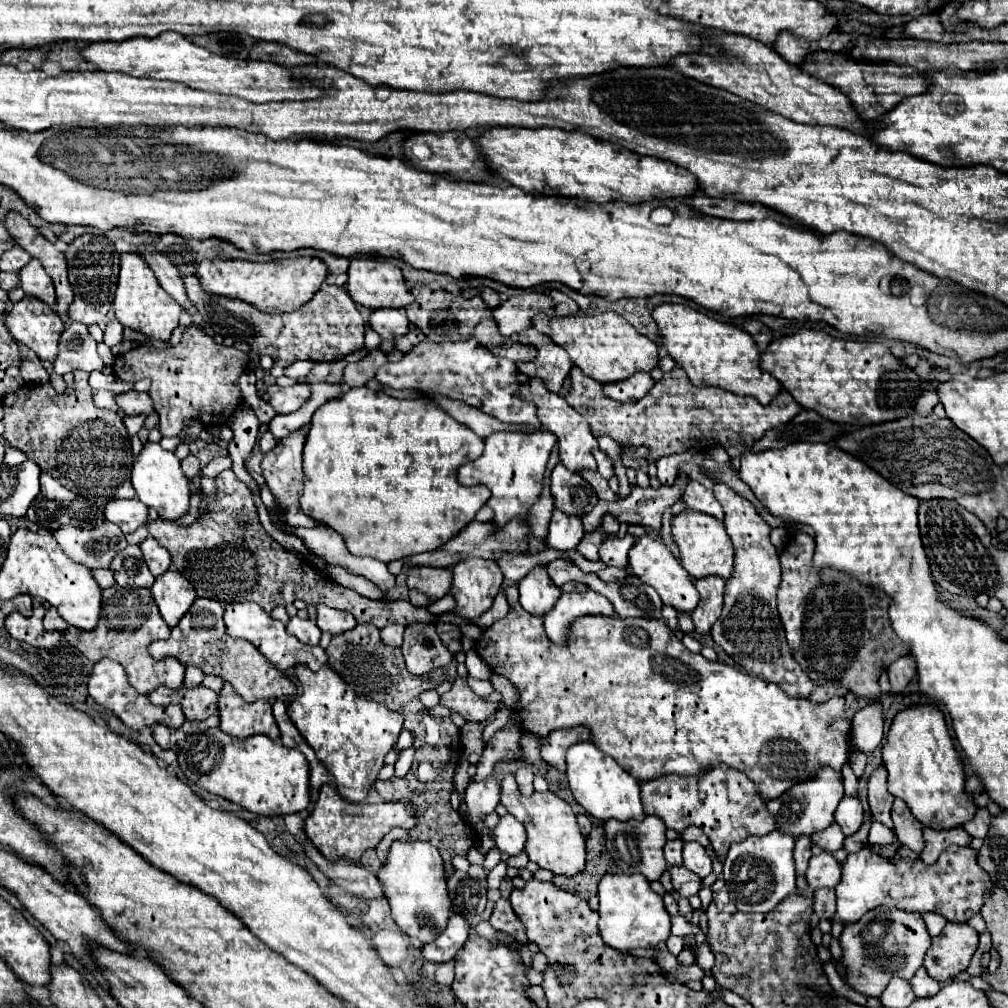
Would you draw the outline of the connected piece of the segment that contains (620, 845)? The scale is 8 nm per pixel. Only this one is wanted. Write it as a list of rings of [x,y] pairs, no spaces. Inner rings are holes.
[[[654,815],[644,817],[642,821],[606,821],[604,825],[606,833],[606,849],[612,855],[614,863],[622,869],[626,875],[642,873],[648,881],[658,881],[660,875],[666,871],[666,861],[664,861],[664,843],[666,843],[666,827],[662,821]]]

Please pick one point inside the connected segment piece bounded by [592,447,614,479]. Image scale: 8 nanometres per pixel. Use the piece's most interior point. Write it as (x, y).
(605, 468)

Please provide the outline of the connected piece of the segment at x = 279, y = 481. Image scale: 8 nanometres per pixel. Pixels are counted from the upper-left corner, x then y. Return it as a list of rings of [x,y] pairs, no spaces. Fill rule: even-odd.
[[[304,429],[292,431],[284,439],[280,439],[276,443],[276,447],[272,451],[268,451],[262,459],[262,475],[268,483],[274,499],[284,509],[286,523],[292,525],[292,527],[314,527],[314,525],[318,525],[314,519],[304,515],[302,509],[298,507],[298,501],[300,501],[300,495],[302,495],[302,447],[304,447],[304,439],[306,439]]]

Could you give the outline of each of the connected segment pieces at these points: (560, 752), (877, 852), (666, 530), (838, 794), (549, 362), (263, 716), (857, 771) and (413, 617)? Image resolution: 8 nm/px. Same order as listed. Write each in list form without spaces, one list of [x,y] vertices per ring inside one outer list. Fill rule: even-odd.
[[[570,727],[570,729],[556,729],[548,735],[546,743],[542,745],[542,759],[558,769],[560,773],[566,771],[566,749],[578,741],[590,741],[590,729],[586,727]]]
[[[864,845],[860,851],[850,853],[846,861],[842,863],[842,881],[834,887],[838,909],[836,915],[840,915],[842,923],[858,921],[864,913],[876,909],[876,907],[898,907],[902,911],[910,913],[938,913],[946,921],[954,923],[966,923],[972,915],[980,913],[982,901],[986,895],[986,889],[990,889],[992,879],[990,875],[978,865],[978,851],[972,847],[948,847],[940,853],[938,861],[934,865],[924,865],[922,859],[904,845],[898,847],[880,847],[880,845]]]
[[[668,507],[662,515],[661,534],[665,545],[670,549],[672,554],[677,559],[680,559],[679,549],[676,543],[674,542],[671,534],[671,519],[672,519],[671,507]]]
[[[822,769],[818,777],[810,777],[810,781],[802,781],[802,785],[794,785],[790,793],[782,793],[774,801],[768,801],[768,811],[776,817],[778,831],[788,833],[792,837],[812,835],[816,831],[826,829],[834,821],[834,811],[844,797],[842,773],[834,773],[834,769]]]
[[[528,327],[518,335],[520,343],[534,345],[538,349],[536,359],[528,363],[518,363],[518,371],[528,377],[538,377],[552,393],[562,391],[562,383],[572,369],[572,361],[568,353],[556,345],[548,335],[538,333],[534,327]]]
[[[224,683],[224,689],[218,695],[218,717],[220,729],[232,737],[246,739],[252,735],[266,735],[272,741],[280,739],[272,705],[268,701],[246,703],[230,683]]]
[[[854,751],[854,753],[850,755],[850,765],[852,765],[852,769],[854,769],[854,775],[860,779],[862,773],[864,773],[864,767],[866,767],[866,755],[860,753],[860,751]]]
[[[224,471],[216,479],[216,499],[202,511],[202,501],[198,509],[198,519],[184,527],[172,521],[154,519],[146,523],[148,533],[170,551],[172,565],[178,573],[182,573],[196,589],[198,597],[214,599],[218,603],[238,603],[238,601],[254,601],[258,603],[266,613],[276,609],[278,605],[294,603],[296,599],[304,603],[326,603],[328,607],[334,607],[338,611],[348,611],[356,617],[358,623],[372,623],[378,629],[386,627],[388,623],[400,623],[400,625],[412,625],[412,623],[436,623],[438,619],[442,623],[456,625],[462,635],[470,639],[480,639],[482,629],[478,625],[470,625],[468,621],[462,621],[456,613],[442,613],[432,615],[428,609],[418,609],[410,601],[372,601],[356,591],[350,591],[330,579],[324,579],[318,569],[314,569],[308,561],[298,559],[298,555],[286,551],[278,541],[274,541],[264,527],[258,521],[258,513],[252,501],[252,493],[242,483],[234,471]],[[238,517],[246,519],[250,525],[240,527]]]

